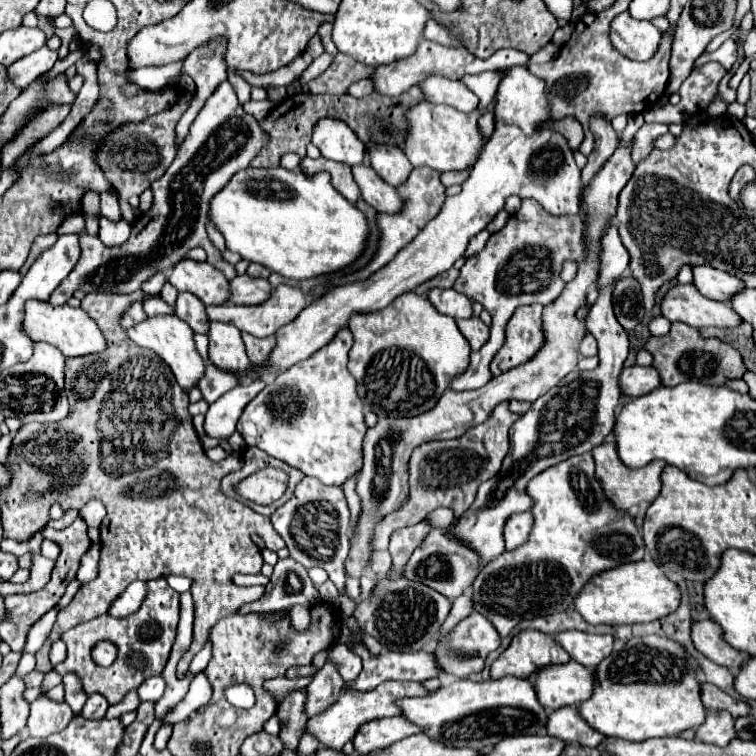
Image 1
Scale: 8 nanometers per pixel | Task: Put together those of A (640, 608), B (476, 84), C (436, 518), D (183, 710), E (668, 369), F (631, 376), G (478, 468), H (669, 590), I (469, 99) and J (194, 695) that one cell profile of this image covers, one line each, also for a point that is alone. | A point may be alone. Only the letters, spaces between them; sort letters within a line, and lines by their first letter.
A H
B
C
D J
E
F
G
I

